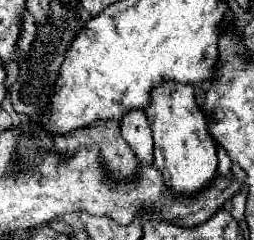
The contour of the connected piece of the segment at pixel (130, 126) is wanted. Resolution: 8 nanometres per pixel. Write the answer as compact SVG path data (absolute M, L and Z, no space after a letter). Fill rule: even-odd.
M132 110L122 118L122 138L128 142L128 146L134 150L140 164L150 166L154 156L154 142L152 142L152 130L146 114L142 110Z

